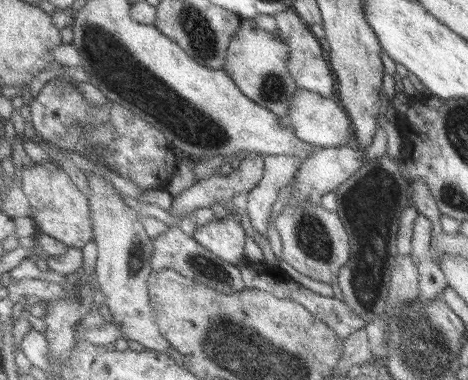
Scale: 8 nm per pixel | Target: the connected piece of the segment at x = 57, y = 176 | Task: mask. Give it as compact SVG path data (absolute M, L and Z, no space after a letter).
M49 162L25 163L21 170L23 193L27 196L37 233L44 233L68 247L83 248L94 240L92 208L83 192L73 184L69 174Z

